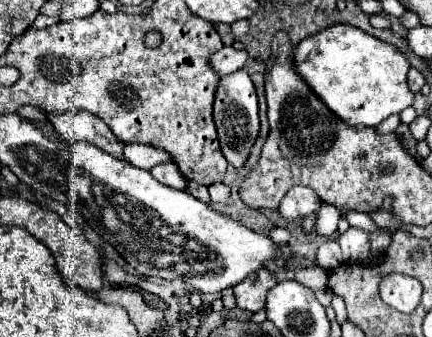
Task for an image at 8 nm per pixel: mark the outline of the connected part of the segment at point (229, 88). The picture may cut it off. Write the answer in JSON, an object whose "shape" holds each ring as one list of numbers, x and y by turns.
{"shape":[[241,69,233,75,223,75,215,93,215,103,213,103,213,117,215,117,215,125,217,125,217,133,219,133,219,143,221,143,221,151,225,155,225,159,239,171,255,141,259,135,259,105,257,105,257,95,255,95,255,87,249,79,249,75]]}

